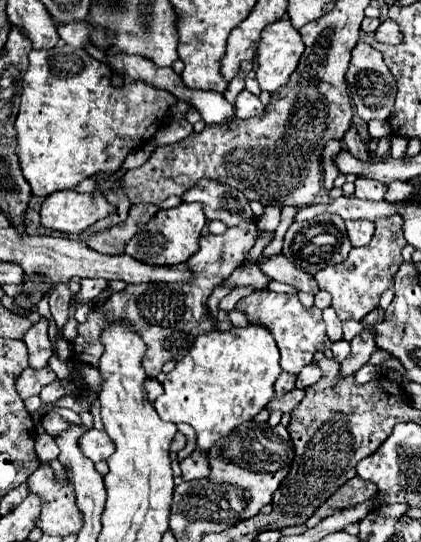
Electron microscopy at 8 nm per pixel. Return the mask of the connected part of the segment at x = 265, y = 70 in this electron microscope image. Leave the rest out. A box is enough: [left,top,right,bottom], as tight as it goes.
[257,19,305,93]

